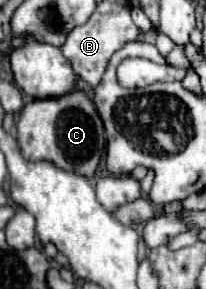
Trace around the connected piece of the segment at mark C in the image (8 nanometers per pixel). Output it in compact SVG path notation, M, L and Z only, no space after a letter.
M72 90L60 98L30 100L18 116L16 140L26 160L52 160L56 166L84 178L94 176L106 144L102 120L82 90Z

